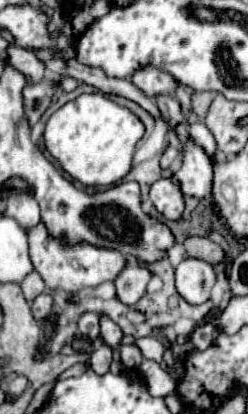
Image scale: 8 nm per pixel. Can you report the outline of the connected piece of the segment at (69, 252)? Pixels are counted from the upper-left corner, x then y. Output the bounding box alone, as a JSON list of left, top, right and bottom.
[26,221,126,293]

